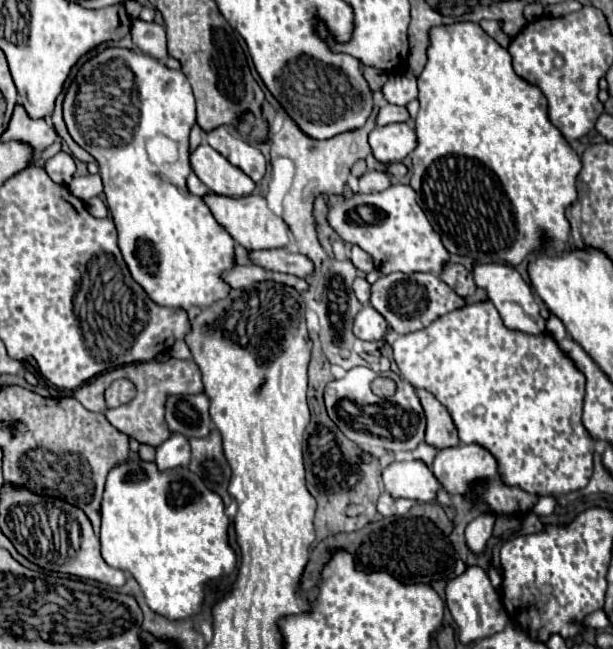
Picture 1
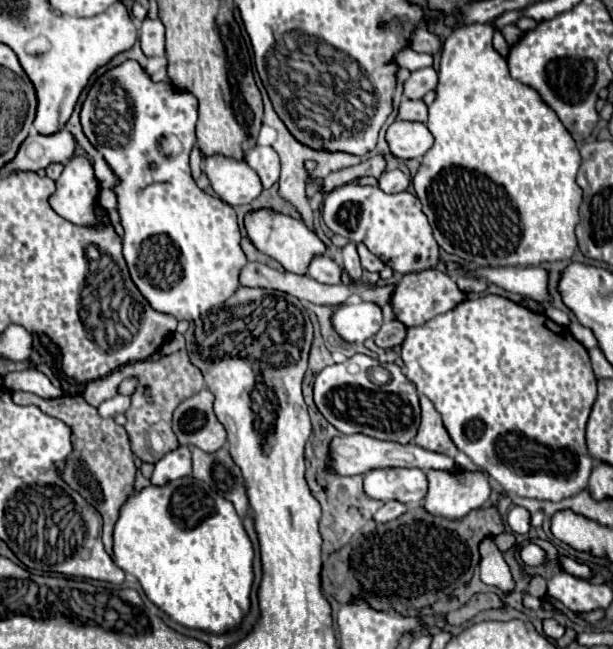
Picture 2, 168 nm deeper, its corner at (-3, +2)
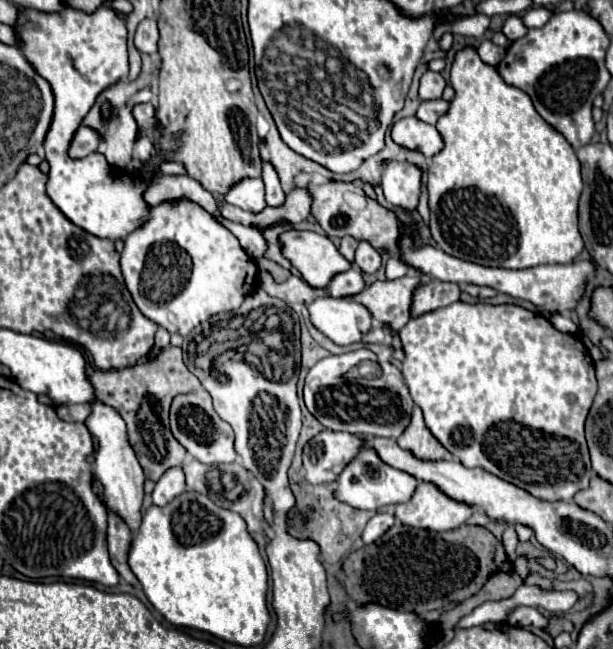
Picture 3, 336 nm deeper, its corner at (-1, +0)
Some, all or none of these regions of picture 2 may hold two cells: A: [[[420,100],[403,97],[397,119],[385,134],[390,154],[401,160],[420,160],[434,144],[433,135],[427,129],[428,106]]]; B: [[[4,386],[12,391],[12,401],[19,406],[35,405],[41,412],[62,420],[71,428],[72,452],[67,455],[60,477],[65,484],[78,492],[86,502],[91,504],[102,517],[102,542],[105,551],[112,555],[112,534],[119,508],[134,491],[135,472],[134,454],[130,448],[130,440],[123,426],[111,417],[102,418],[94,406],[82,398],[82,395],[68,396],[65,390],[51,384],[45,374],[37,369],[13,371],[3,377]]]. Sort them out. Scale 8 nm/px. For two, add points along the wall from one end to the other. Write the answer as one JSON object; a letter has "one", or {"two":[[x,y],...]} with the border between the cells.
{"A":{"two":[[397,119],[423,121],[425,123]]},"B":{"two":[[12,391],[32,391],[41,397],[57,397],[66,393]]}}

